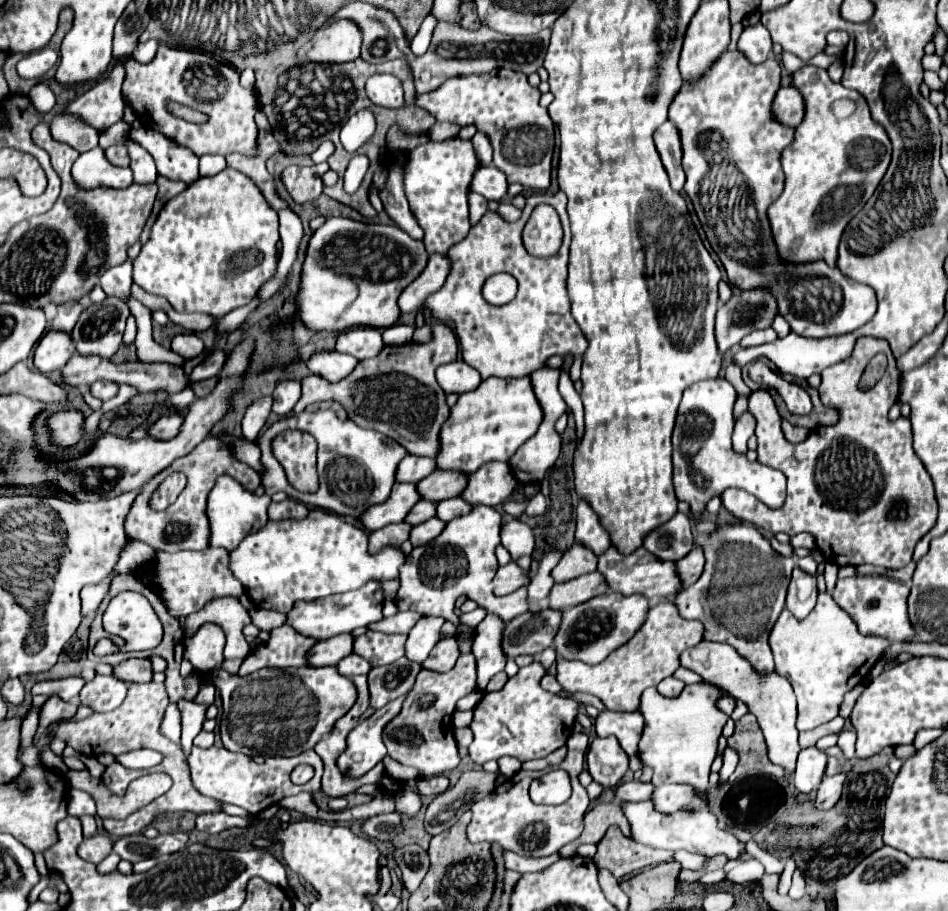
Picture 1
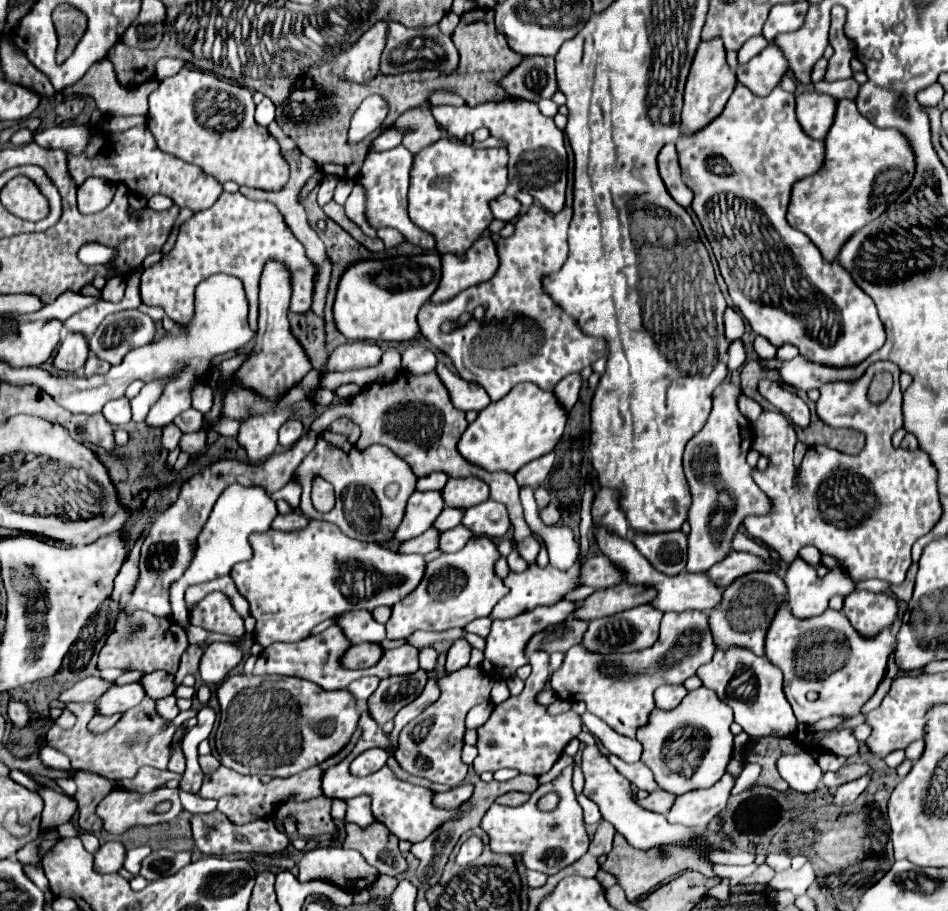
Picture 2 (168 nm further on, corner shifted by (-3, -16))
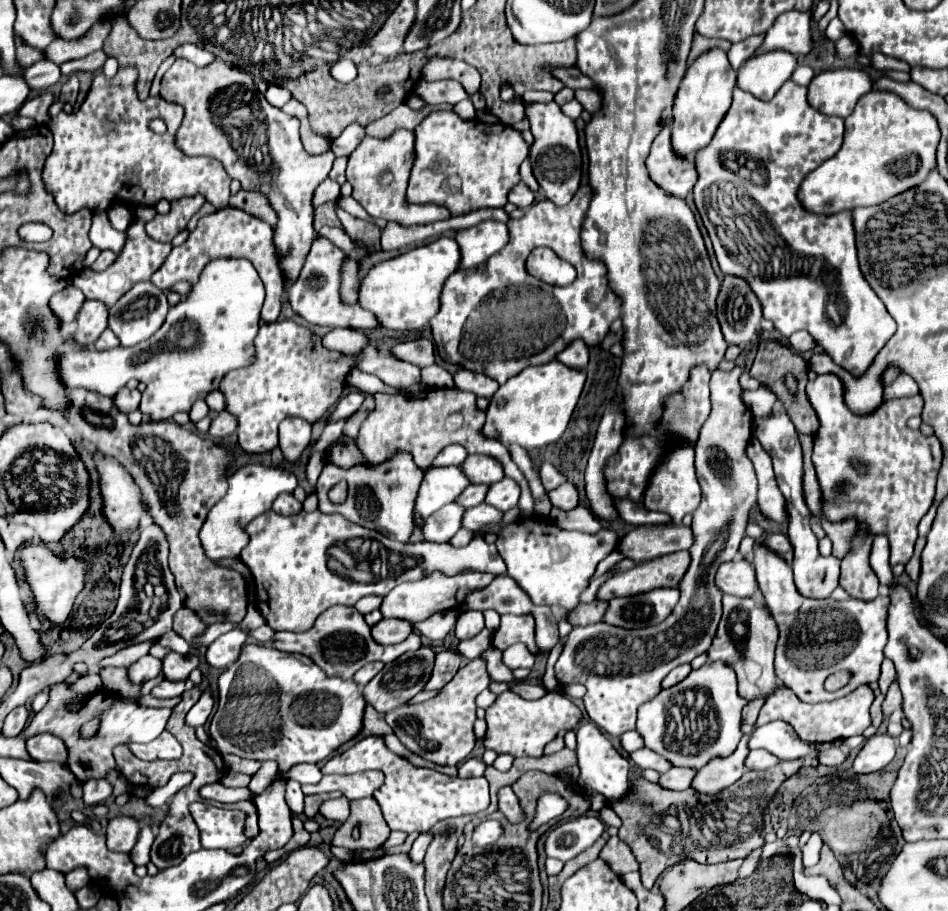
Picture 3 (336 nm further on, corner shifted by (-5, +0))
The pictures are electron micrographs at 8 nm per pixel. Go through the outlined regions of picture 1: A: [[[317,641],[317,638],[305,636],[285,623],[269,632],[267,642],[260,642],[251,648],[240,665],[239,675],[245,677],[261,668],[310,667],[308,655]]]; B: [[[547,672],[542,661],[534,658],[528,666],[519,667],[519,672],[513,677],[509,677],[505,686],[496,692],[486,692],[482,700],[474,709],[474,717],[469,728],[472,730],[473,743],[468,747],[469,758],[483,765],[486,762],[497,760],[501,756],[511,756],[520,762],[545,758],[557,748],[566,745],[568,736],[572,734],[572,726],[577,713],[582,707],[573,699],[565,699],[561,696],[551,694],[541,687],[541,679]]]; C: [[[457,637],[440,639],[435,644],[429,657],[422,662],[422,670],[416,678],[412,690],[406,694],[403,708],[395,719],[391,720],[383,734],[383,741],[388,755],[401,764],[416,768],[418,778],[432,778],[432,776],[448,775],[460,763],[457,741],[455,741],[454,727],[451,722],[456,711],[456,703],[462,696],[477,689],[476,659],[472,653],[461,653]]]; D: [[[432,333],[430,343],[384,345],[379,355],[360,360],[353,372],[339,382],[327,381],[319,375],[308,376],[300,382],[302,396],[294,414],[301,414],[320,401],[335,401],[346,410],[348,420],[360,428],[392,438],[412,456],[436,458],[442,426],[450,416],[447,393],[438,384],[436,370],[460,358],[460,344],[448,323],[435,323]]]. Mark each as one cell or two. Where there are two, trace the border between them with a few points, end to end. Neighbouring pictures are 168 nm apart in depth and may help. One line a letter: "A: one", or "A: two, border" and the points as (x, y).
A: one
B: one
C: two, border (461, 653), (456, 662), (446, 671), (430, 668), (422, 669)
D: one

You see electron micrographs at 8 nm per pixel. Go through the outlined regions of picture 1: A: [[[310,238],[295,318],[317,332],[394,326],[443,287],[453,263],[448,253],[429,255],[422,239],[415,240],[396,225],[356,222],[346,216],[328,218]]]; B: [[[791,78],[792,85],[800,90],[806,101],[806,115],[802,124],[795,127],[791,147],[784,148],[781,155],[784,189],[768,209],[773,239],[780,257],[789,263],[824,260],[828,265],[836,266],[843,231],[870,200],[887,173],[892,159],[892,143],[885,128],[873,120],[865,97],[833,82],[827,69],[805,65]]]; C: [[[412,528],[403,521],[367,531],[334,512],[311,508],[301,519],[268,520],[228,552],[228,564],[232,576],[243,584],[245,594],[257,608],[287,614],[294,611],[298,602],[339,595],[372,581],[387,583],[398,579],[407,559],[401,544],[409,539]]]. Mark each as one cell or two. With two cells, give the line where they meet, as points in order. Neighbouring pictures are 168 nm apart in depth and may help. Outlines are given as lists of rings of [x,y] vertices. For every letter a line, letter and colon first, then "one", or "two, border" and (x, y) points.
A: two, border (430, 255), (426, 266), (398, 296), (397, 305), (403, 316)
B: one
C: two, border (370, 531), (368, 548), (371, 552), (376, 552), (384, 546), (400, 547)

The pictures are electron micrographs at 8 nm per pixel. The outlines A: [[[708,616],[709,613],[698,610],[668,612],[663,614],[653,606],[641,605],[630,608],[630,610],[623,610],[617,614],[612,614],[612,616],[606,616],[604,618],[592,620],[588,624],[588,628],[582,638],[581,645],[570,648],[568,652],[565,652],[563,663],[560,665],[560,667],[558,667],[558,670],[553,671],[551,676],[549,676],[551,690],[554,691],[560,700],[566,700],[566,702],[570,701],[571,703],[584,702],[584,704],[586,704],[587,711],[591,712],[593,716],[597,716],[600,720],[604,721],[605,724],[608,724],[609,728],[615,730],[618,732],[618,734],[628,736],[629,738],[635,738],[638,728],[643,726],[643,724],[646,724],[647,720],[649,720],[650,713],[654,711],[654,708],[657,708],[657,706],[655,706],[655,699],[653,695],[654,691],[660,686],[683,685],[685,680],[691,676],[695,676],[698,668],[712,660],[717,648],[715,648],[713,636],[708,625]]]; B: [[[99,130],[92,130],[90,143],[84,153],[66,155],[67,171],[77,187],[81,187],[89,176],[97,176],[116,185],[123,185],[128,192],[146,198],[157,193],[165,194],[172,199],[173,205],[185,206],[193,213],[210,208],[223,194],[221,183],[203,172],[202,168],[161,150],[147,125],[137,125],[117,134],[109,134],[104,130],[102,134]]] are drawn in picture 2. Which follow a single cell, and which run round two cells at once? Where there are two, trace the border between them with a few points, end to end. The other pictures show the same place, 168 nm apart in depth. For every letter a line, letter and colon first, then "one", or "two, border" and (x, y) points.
A: two, border (664, 614), (658, 626), (657, 638), (650, 647), (635, 651), (596, 653), (579, 646)
B: one

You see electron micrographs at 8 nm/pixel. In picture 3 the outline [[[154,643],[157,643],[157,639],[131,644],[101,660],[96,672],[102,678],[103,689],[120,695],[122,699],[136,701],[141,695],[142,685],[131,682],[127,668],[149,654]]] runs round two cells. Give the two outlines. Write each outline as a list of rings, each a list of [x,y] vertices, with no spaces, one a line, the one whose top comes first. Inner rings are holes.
[[[157,639],[131,644],[127,648],[116,652],[113,656],[107,656],[101,660],[98,668],[117,667],[127,669],[132,664],[135,664],[138,659],[142,658],[142,656],[149,654],[154,643],[157,643]]]
[[[117,667],[98,668],[96,671],[100,678],[104,690],[120,695],[122,699],[136,701],[141,695],[141,684],[134,684],[128,676],[128,669]]]

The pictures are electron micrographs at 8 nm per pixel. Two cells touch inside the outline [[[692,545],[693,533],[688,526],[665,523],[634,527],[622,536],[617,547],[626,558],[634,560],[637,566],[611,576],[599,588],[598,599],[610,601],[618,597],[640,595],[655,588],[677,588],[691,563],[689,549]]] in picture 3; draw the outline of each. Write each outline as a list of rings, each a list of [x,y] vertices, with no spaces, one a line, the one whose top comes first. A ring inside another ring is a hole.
[[[665,523],[634,527],[622,536],[617,547],[638,565],[672,552],[689,551],[692,545],[691,527]]]
[[[687,550],[647,560],[631,570],[615,573],[599,588],[597,597],[610,601],[618,597],[640,595],[655,588],[677,588],[690,563],[691,554]]]

